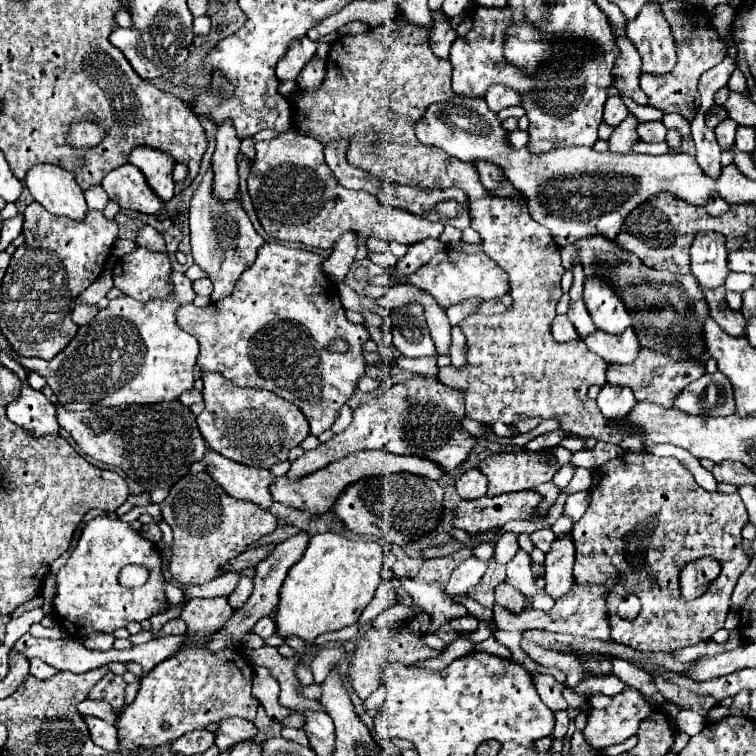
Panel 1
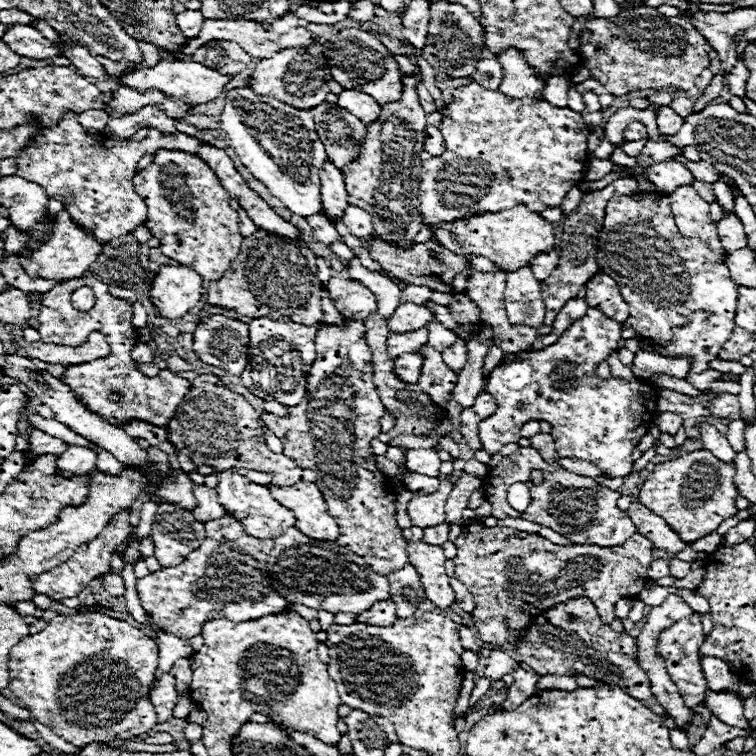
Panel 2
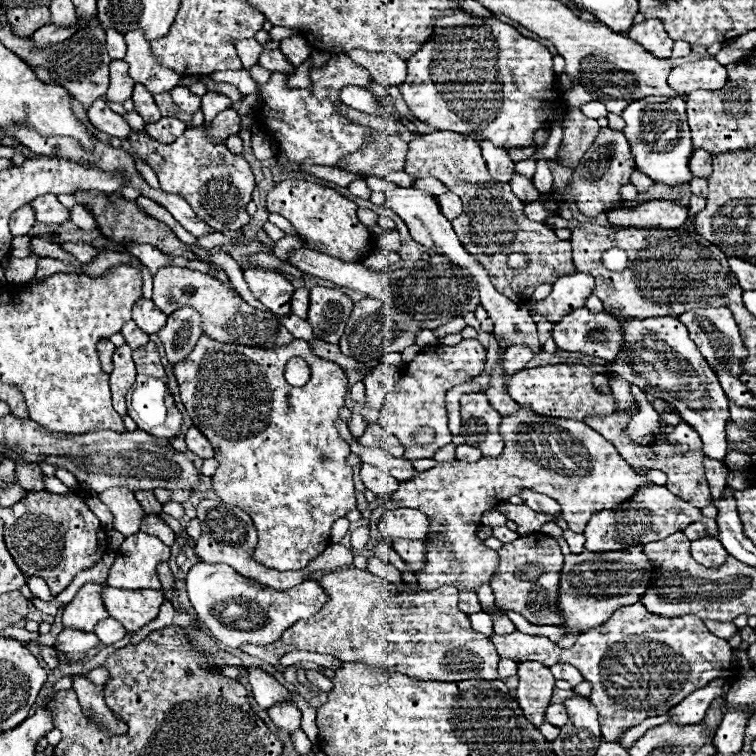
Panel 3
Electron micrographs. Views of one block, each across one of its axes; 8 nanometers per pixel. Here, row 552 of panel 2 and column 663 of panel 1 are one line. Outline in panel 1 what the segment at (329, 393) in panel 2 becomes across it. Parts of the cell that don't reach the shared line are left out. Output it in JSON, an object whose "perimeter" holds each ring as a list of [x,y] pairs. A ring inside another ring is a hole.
{"perimeter":[[[640,348],[640,356],[636,358],[634,364],[626,364],[626,366],[618,366],[612,364],[608,366],[608,382],[616,384],[616,386],[628,386],[632,388],[636,400],[640,402],[652,402],[664,408],[672,408],[676,396],[680,390],[684,390],[692,380],[698,380],[704,374],[704,364],[692,356],[680,356],[680,360],[672,360],[672,356],[668,352],[652,352],[650,348],[644,350]]]}

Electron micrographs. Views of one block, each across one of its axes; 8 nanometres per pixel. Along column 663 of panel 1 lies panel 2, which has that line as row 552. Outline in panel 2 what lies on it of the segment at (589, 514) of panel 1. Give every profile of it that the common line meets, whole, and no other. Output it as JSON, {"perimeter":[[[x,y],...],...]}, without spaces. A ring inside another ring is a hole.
{"perimeter":[[[479,523],[463,526],[454,544],[458,548],[454,558],[456,578],[466,584],[476,602],[472,612],[474,626],[482,642],[496,646],[516,642],[518,634],[512,630],[522,630],[542,610],[576,596],[592,600],[598,616],[604,624],[610,624],[616,618],[614,604],[620,598],[634,598],[644,590],[654,548],[638,532],[622,546],[612,548],[592,544],[558,546],[536,534],[504,526],[486,528]]]}

